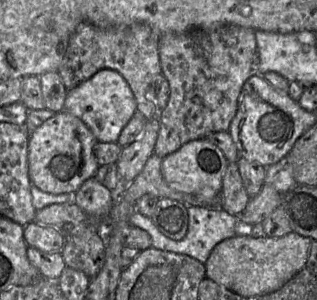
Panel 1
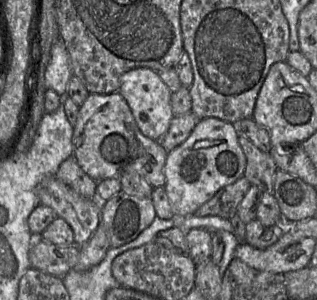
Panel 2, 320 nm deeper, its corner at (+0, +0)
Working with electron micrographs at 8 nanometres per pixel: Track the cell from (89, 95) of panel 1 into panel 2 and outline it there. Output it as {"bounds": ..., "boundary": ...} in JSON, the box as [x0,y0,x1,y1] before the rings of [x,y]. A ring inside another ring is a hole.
{"bounds":[118,68,174,141],"boundary":[[[135,68],[125,72],[120,78],[118,92],[126,100],[135,122],[144,136],[157,141],[166,133],[174,117],[170,104],[172,92],[156,71],[149,68]]]}

